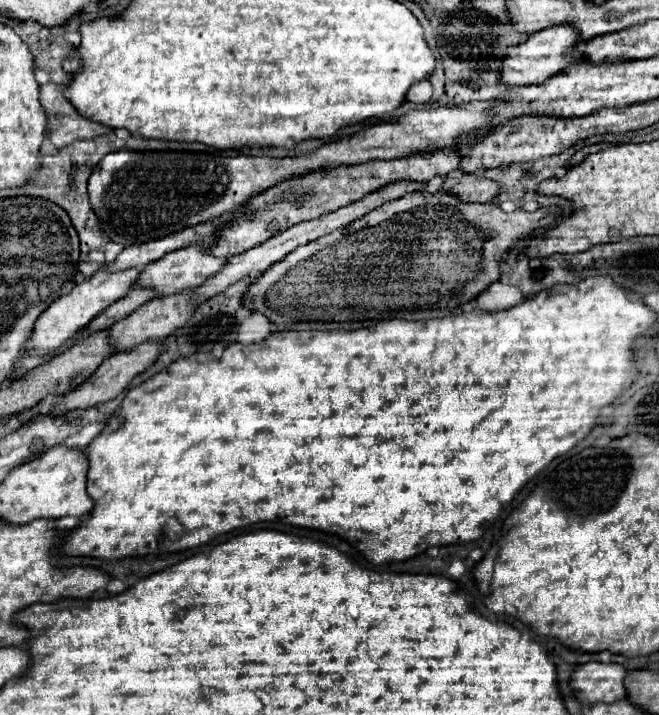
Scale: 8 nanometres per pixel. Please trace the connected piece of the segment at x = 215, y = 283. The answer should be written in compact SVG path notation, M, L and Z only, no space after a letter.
M399 180L399 182L395 182L395 184L383 186L383 188L375 190L375 192L371 192L371 194L367 194L363 200L351 202L351 204L347 204L347 206L343 206L343 208L331 212L331 214L323 214L323 216L317 218L317 220L301 222L301 224L297 224L297 226L293 226L293 228L287 228L287 230L283 230L279 236L267 240L265 244L259 244L259 246L255 246L255 248L251 248L251 250L247 250L247 252L243 252L243 254L237 254L237 256L229 258L227 268L221 268L219 272L215 272L215 276L211 276L211 280L205 280L199 288L193 290L193 292L195 292L195 300L205 302L205 300L209 300L209 298L213 298L213 296L225 292L231 284L235 284L235 282L239 282L239 280L245 280L245 278L255 280L255 278L259 278L271 264L283 260L283 256L287 256L289 252L293 252L297 246L303 246L303 244L307 244L307 242L317 240L319 236L325 236L325 234L329 234L329 232L333 232L333 230L339 230L339 228L343 228L345 224L351 224L353 220L365 216L365 214L371 212L373 208L377 208L377 206L381 206L381 204L385 204L385 202L391 202L391 200L395 200L395 198L401 198L401 196L405 196L407 192L421 192L421 190L427 190L427 184Z

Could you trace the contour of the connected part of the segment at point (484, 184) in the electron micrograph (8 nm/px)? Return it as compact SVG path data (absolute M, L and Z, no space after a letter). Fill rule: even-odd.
M457 172L443 180L441 190L459 196L463 202L491 202L499 192L499 184L491 182L485 176Z

